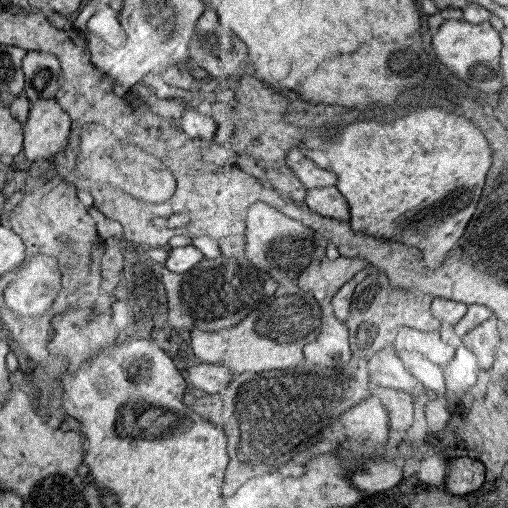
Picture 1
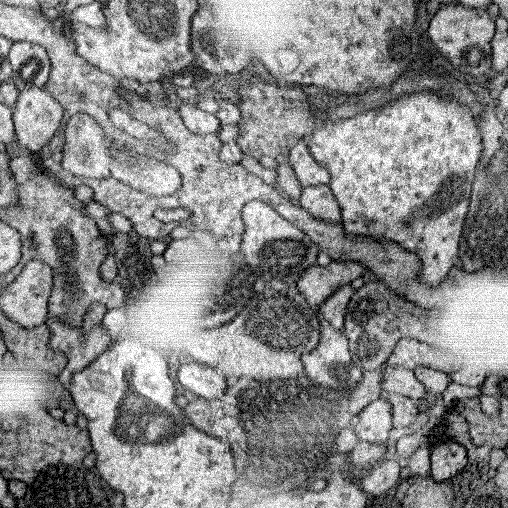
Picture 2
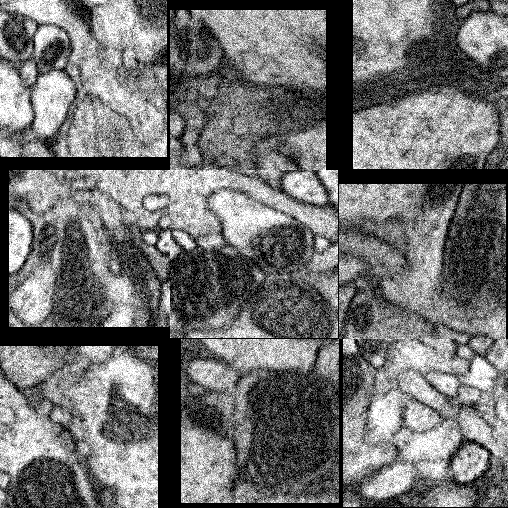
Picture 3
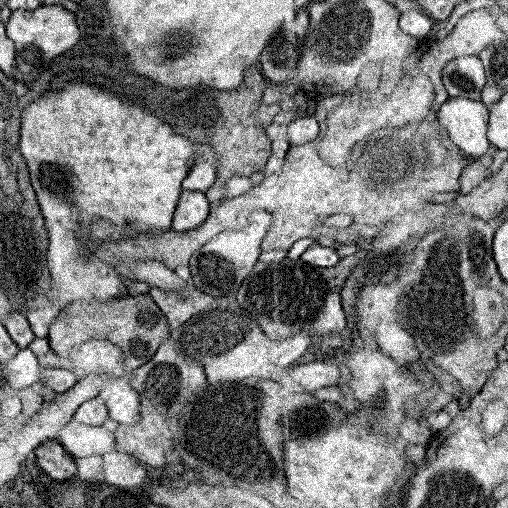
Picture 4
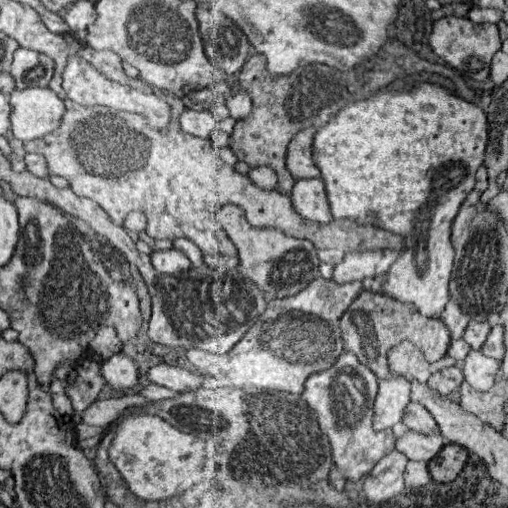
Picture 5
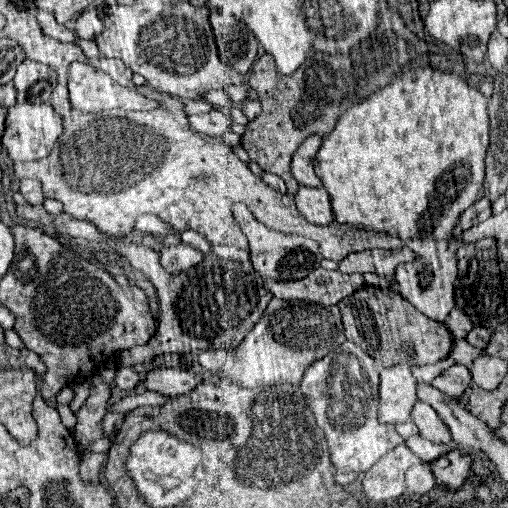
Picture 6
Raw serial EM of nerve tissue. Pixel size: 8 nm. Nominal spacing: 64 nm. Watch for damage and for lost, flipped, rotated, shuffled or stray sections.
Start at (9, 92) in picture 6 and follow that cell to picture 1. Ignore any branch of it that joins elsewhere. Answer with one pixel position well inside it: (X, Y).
(20, 109)

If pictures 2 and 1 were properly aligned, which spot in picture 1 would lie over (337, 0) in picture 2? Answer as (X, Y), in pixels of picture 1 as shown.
(325, 10)

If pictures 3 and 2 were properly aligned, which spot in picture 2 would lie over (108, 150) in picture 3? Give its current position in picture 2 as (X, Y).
(115, 166)

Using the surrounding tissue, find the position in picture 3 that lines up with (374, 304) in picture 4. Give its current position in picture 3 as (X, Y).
(131, 295)

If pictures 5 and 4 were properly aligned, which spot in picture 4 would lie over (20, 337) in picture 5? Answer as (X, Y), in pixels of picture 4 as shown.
(492, 356)

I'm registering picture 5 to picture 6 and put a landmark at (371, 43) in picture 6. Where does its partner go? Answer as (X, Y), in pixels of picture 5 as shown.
(373, 53)

